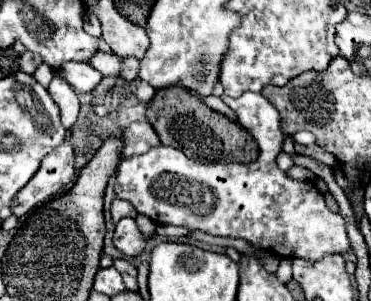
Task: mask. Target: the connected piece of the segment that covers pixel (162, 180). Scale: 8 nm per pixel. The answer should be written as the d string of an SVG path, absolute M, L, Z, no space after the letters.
M246 92L240 98L224 94L222 100L234 110L238 124L256 138L260 146L256 162L206 166L190 160L178 148L160 144L142 156L120 162L116 196L130 202L138 214L152 218L152 222L202 230L212 236L244 238L278 258L322 260L326 254L346 254L350 250L346 220L328 210L324 196L312 182L294 180L276 166L276 156L284 144L276 106L260 92Z

